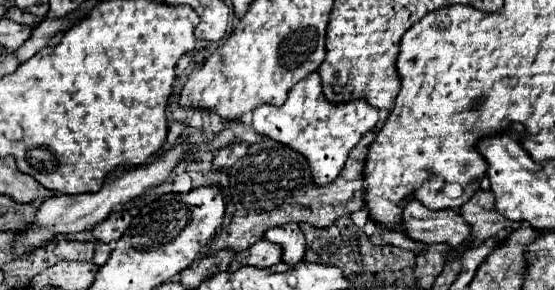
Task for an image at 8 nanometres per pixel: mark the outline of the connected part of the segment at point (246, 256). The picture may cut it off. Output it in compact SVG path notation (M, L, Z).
M259 240L255 246L249 246L247 250L239 252L233 262L229 264L229 270L237 270L241 266L257 266L257 268L269 268L281 262L281 254L283 250L279 250L279 246L267 242L267 240Z

